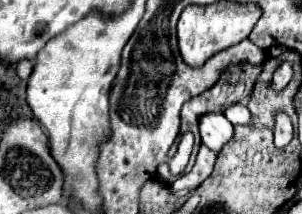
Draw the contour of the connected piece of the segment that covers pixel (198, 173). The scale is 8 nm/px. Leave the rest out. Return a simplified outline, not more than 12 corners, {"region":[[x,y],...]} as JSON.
{"region":[[202,145],[196,163],[180,183],[196,189],[210,173],[216,155]]}

